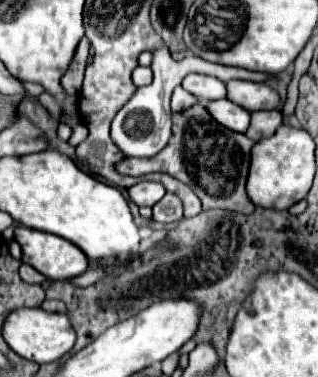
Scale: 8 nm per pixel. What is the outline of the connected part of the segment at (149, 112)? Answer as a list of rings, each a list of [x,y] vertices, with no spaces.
[[[159,48],[153,52],[153,82],[145,88],[139,88],[135,92],[135,96],[117,112],[117,116],[113,118],[111,124],[111,140],[115,142],[115,146],[123,152],[123,156],[127,158],[151,158],[157,152],[161,152],[169,138],[171,138],[171,108],[169,108],[169,98],[175,90],[175,86],[181,84],[181,80],[191,74],[191,72],[199,72],[199,74],[207,74],[207,76],[215,76],[221,82],[229,82],[233,78],[237,80],[251,80],[251,82],[265,82],[271,76],[263,74],[263,72],[253,72],[253,70],[243,70],[243,68],[231,68],[231,66],[221,66],[221,64],[211,64],[205,62],[197,56],[185,56],[183,60],[173,60],[167,48]]]

